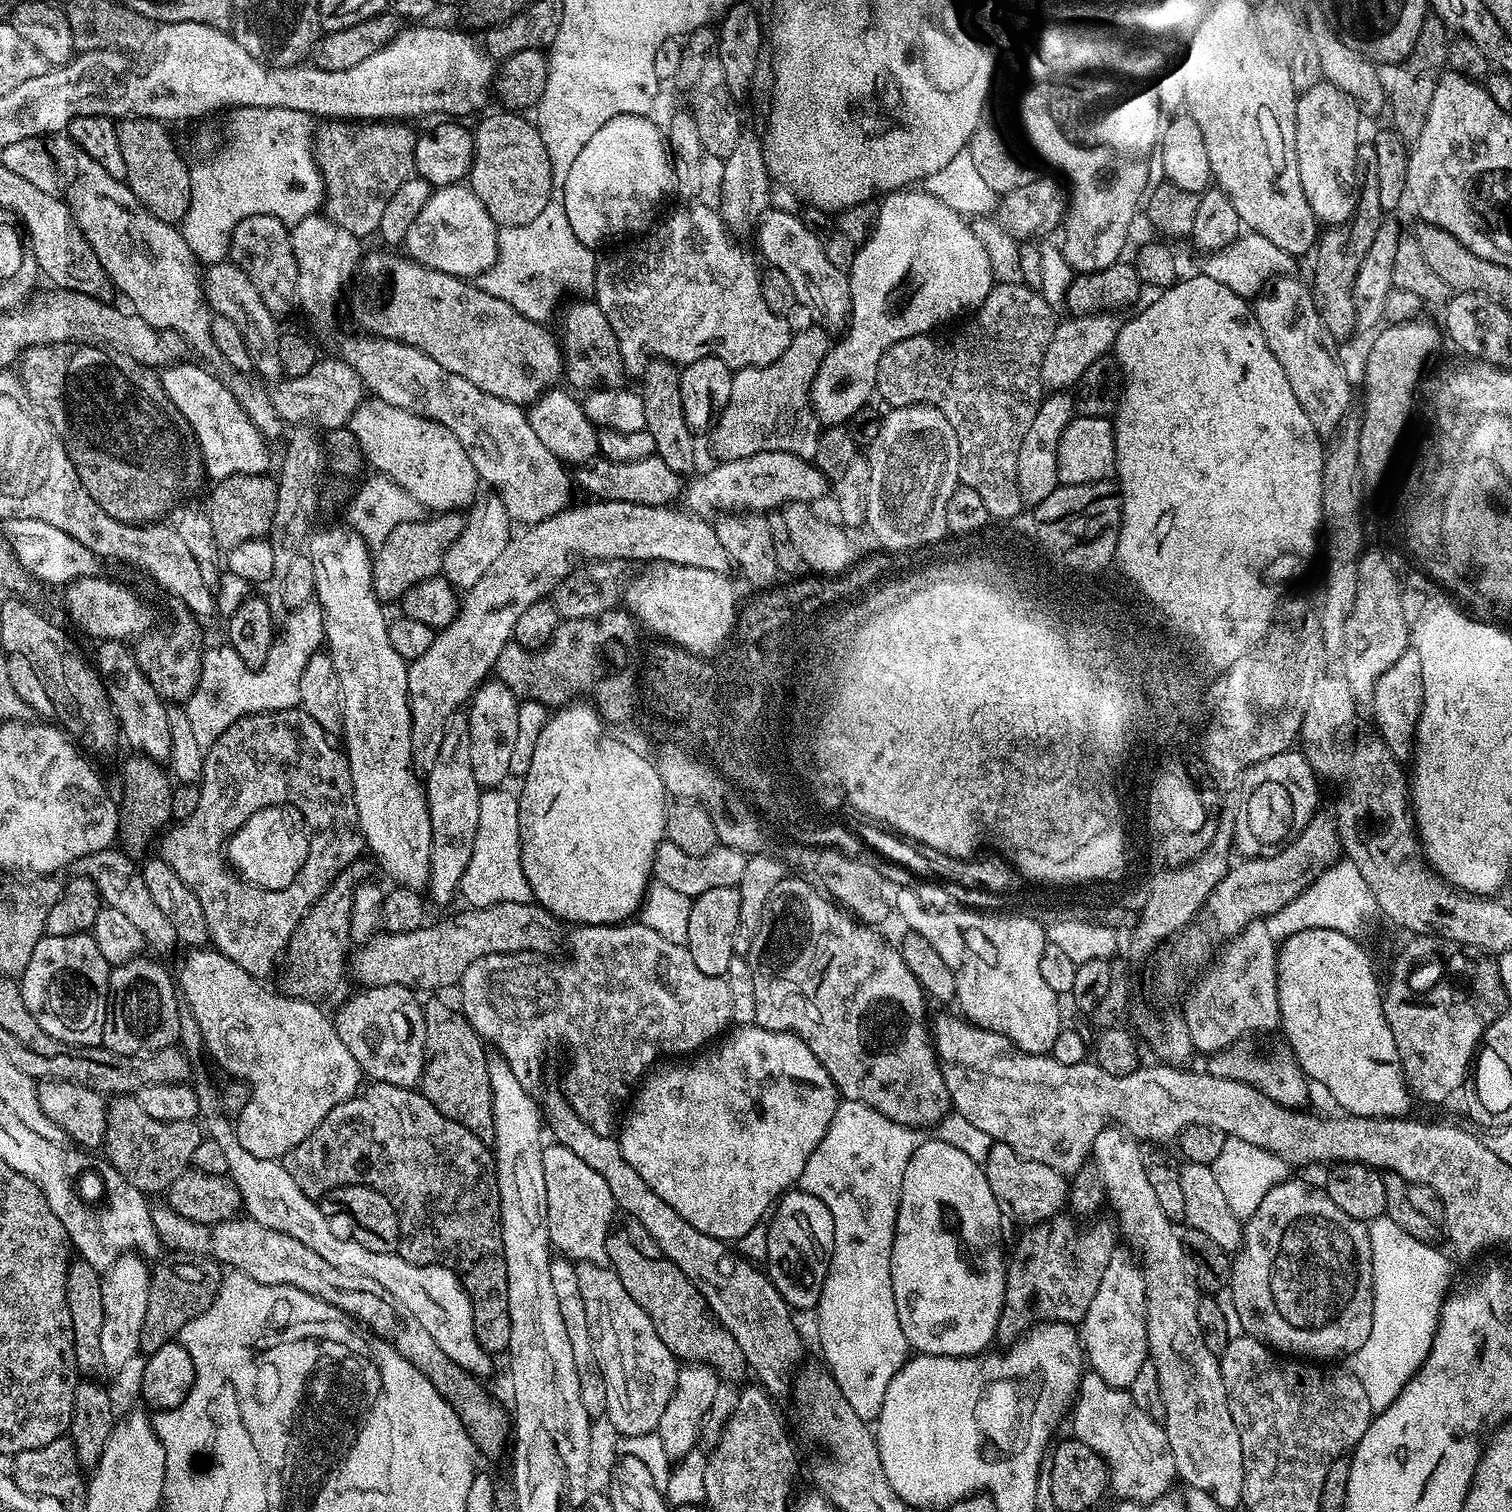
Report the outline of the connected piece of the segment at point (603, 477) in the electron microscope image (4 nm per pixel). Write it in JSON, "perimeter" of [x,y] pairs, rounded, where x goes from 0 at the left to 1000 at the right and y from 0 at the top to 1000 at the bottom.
{"perimeter":[[[435,301],[428,302],[422,306],[403,306],[399,303],[395,303],[388,308],[384,308],[380,310],[380,317],[386,325],[390,325],[390,329],[395,331],[408,331],[409,332],[417,332],[417,333],[424,333],[425,335],[433,335],[436,336],[437,335],[442,335],[445,333],[444,330],[449,329],[451,325],[451,320],[450,323],[450,317],[451,317],[450,313],[443,311],[438,303]]]}

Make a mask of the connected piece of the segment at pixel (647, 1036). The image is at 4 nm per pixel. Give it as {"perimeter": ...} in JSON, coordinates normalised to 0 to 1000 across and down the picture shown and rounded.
{"perimeter":[[[390,611],[379,616],[374,622],[378,626],[379,635],[371,638],[356,630],[319,634],[308,644],[308,648],[312,651],[304,651],[303,667],[317,687],[331,695],[329,696],[340,708],[343,716],[347,718],[351,712],[356,710],[360,695],[371,688],[378,698],[378,704],[373,712],[372,724],[384,741],[396,750],[405,751],[419,720],[435,703],[436,696],[439,700],[447,700],[444,698],[449,696],[460,696],[470,691],[484,677],[483,652],[478,646],[464,644],[452,624],[438,620],[427,611]]]}

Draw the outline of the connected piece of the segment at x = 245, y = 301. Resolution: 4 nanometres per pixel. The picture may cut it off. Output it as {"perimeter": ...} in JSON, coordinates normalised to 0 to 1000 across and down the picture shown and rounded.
{"perimeter":[[[155,173],[139,175],[134,181],[134,187],[138,204],[157,216],[157,221],[160,221],[160,226],[163,226],[163,231],[167,237],[167,246],[175,251],[185,252],[187,249],[187,239],[184,239],[184,226],[187,217],[183,215],[185,214],[183,210],[176,205],[176,200],[171,197],[171,192],[168,192],[161,179]]]}

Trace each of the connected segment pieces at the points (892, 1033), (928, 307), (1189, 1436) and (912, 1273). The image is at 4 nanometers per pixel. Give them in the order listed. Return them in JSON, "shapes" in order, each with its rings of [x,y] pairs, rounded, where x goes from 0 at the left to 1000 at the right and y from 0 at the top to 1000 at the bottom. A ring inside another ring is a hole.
{"shapes":[[[[520,581],[512,586],[509,595],[507,596],[507,602],[504,602],[504,610],[501,612],[501,618],[499,618],[497,625],[493,633],[497,646],[499,647],[499,665],[500,666],[500,677],[507,681],[513,683],[526,683],[538,694],[538,697],[546,705],[550,715],[553,716],[554,722],[559,728],[567,728],[589,739],[591,742],[598,743],[601,746],[612,747],[616,743],[621,744],[624,739],[628,737],[630,732],[628,721],[626,721],[624,711],[622,707],[622,702],[619,700],[619,692],[616,689],[615,682],[615,671],[614,672],[614,664],[611,653],[604,647],[602,643],[602,639],[597,634],[595,626],[592,624],[587,624],[581,619],[579,613],[569,611],[564,607],[559,601],[554,599],[546,591],[540,589],[536,584],[532,582],[524,582]]],[[[610,126],[589,127],[581,133],[579,149],[573,159],[565,165],[560,180],[561,215],[558,220],[559,222],[554,228],[552,226],[544,237],[536,260],[536,272],[545,282],[560,281],[563,275],[576,265],[574,264],[578,262],[579,241],[589,229],[599,224],[616,220],[618,214],[624,214],[632,209],[642,207],[647,204],[657,190],[655,171],[652,171],[649,160],[644,157],[642,147],[634,140],[628,139],[626,134],[620,134],[620,131]],[[569,214],[582,214],[582,222],[578,218],[571,217]]],[[[733,745],[730,746],[727,750],[726,753],[724,754],[722,759],[722,767],[726,771],[726,774],[729,776],[729,782],[731,782],[731,787],[733,788],[733,794],[734,799],[738,801],[737,804],[737,809],[739,810],[739,815],[741,818],[743,817],[749,823],[750,825],[754,825],[753,833],[755,834],[755,841],[757,843],[757,850],[758,851],[758,881],[759,882],[759,899],[763,901],[763,903],[766,906],[766,917],[769,919],[769,930],[770,931],[770,938],[769,942],[771,948],[773,951],[774,959],[776,960],[776,970],[778,970],[778,977],[782,979],[784,979],[784,982],[794,984],[803,991],[806,996],[812,999],[821,997],[823,991],[823,968],[821,967],[821,954],[819,951],[819,946],[816,943],[816,938],[813,935],[813,930],[811,925],[811,917],[808,914],[808,909],[807,908],[807,900],[798,891],[798,888],[795,888],[795,879],[792,877],[792,861],[795,856],[793,852],[791,851],[791,847],[788,845],[788,839],[786,837],[786,827],[783,825],[783,821],[781,815],[778,815],[776,805],[771,803],[771,800],[769,800],[769,798],[766,796],[766,790],[763,790],[763,787],[761,785],[761,781],[758,779],[758,771],[755,771],[755,766],[757,765],[755,761],[755,755],[752,754],[740,745]]],[[[619,753],[612,753],[607,758],[607,761],[604,761],[602,769],[599,769],[599,776],[597,776],[595,800],[593,806],[591,824],[589,829],[589,848],[591,851],[591,864],[594,864],[594,874],[597,874],[597,882],[599,882],[601,892],[612,897],[647,897],[655,890],[653,888],[659,886],[659,878],[663,869],[667,845],[665,825],[664,828],[663,824],[661,823],[661,804],[663,800],[657,792],[657,787],[655,787],[655,782],[652,782],[649,768],[642,766],[638,759]]]]}

